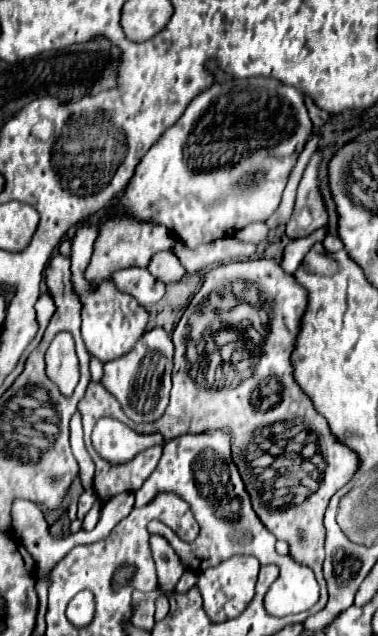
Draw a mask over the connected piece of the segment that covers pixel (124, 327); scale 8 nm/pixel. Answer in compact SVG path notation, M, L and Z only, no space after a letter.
M83 225L77 229L73 237L73 251L71 251L71 273L73 273L71 281L73 281L73 291L79 295L83 303L81 333L83 333L85 347L91 355L95 355L105 363L127 355L135 347L139 337L143 337L143 333L147 331L149 311L143 305L139 305L131 295L119 291L112 281L102 282L97 286L98 289L89 289L91 285L83 273L93 255L95 237L97 237L97 225Z

